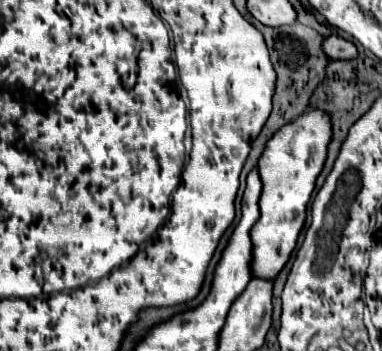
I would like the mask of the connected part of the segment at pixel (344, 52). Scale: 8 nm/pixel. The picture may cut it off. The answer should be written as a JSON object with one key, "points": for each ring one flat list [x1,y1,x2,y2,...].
{"points":[[336,34,324,38,324,54,332,60,350,60,350,58,358,56,356,46]]}

